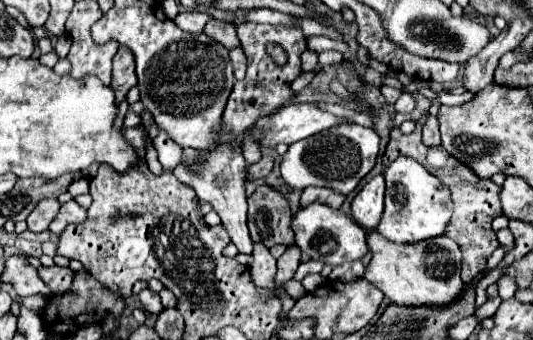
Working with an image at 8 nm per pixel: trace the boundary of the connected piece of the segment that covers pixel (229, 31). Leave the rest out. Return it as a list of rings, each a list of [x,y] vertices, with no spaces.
[[[208,20],[204,34],[214,38],[216,42],[224,44],[228,50],[232,50],[234,46],[240,46],[238,38],[236,38],[236,30],[232,22],[220,22],[220,20]]]

